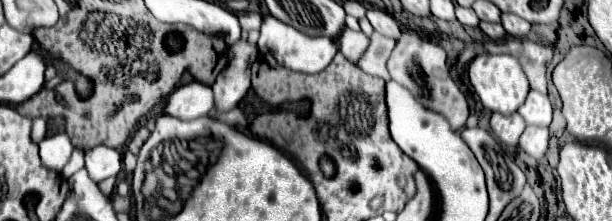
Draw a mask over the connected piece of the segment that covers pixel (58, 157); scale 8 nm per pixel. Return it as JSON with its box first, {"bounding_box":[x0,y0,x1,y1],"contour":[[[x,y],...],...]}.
{"bounding_box":[40,134,74,172],"contour":[[[54,134],[40,142],[40,160],[46,168],[50,168],[54,172],[62,172],[72,150],[74,150],[74,146],[72,146],[68,134]]]}

